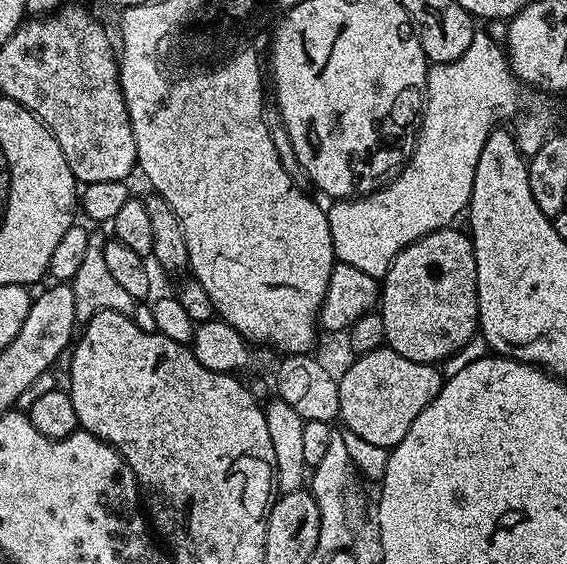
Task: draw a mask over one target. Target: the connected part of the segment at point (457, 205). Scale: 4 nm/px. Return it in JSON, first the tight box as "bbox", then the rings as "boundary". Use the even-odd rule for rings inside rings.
{"bbox":[328,30,523,278],"boundary":[[[483,30],[474,31],[471,46],[455,62],[432,65],[425,74],[425,98],[417,129],[417,145],[405,167],[385,185],[367,196],[341,198],[328,205],[329,229],[333,243],[333,255],[363,274],[384,278],[391,262],[407,246],[419,238],[441,228],[450,227],[457,215],[469,206],[471,186],[475,182],[475,166],[479,166],[479,154],[483,154],[483,142],[495,125],[497,116],[513,116],[521,108],[523,85],[509,66],[506,49],[495,42]]]}

